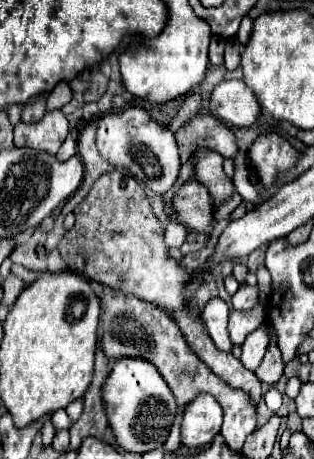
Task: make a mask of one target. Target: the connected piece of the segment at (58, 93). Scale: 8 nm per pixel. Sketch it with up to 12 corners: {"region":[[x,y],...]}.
{"region":[[69,83],[47,95],[47,109],[61,109],[73,97]]}

